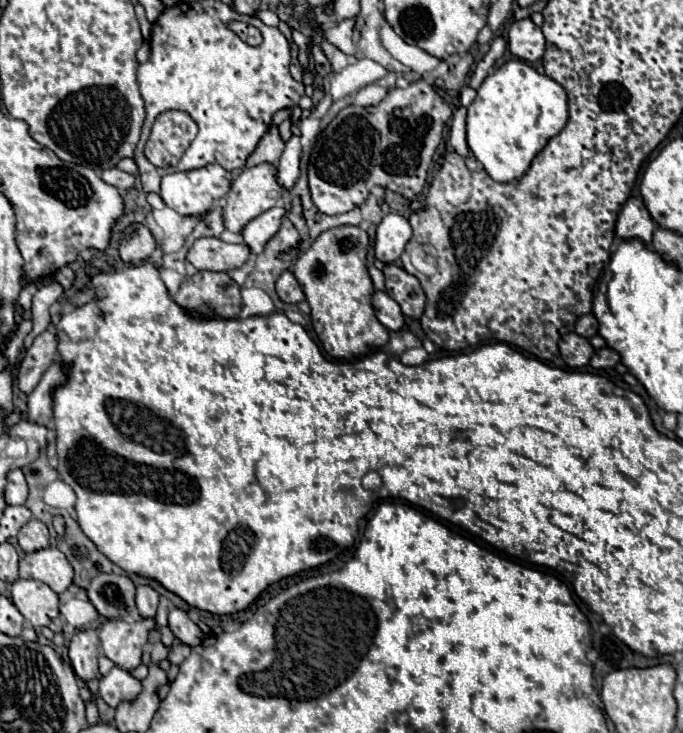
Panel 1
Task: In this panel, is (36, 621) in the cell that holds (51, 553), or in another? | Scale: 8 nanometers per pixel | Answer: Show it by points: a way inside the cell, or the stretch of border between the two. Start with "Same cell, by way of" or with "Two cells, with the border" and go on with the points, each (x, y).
Two cells, with the border (19, 577), (23, 579), (33, 578), (34, 580), (44, 582), (56, 594), (61, 596)

